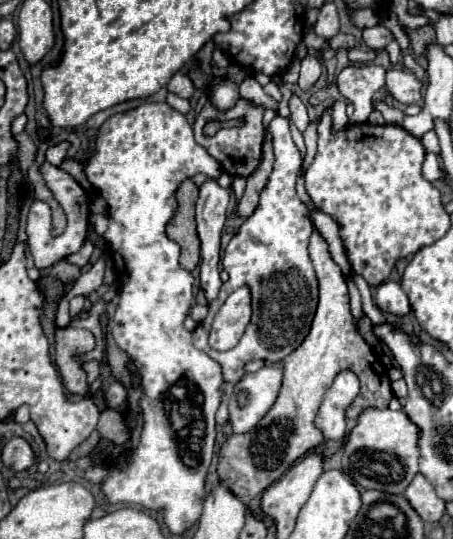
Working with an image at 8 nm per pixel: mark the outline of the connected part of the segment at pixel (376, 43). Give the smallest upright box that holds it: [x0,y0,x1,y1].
[362,24,392,50]

